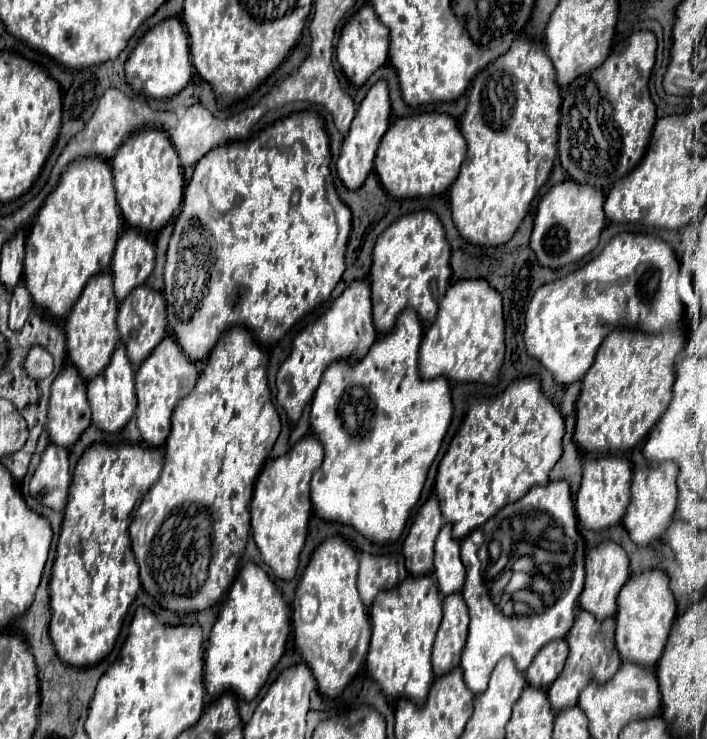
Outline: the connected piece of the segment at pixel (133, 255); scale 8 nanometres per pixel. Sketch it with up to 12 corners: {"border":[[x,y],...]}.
{"border":[[127,229],[111,261],[117,301],[143,285],[155,245]]}

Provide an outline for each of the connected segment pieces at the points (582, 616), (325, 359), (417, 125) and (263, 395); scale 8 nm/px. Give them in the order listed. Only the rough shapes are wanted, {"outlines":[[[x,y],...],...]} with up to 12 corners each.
{"outlines":[[[579,609],[569,657],[547,689],[553,713],[621,667],[615,619]],[[353,281],[293,341],[277,401],[297,423],[341,359],[377,339],[367,281]],[[401,117],[375,157],[383,189],[441,195],[465,161],[453,117]],[[249,329],[179,401],[129,527],[163,609],[225,599],[279,431]]]}

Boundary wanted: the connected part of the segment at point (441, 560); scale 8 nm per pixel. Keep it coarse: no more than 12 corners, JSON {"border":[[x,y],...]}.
{"border":[[449,525],[437,537],[435,571],[441,597],[461,593],[467,569]]}

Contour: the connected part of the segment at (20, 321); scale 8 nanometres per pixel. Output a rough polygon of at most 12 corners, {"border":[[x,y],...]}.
{"border":[[23,283],[11,295],[9,329],[21,331],[31,315],[31,297]]}

